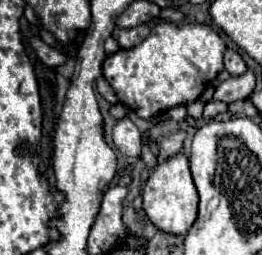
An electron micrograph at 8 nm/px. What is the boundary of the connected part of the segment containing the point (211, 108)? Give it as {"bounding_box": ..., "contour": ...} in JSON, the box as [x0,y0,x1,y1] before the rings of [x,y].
{"bounding_box":[200,101,226,119],"contour":[[[210,101],[210,103],[206,103],[206,107],[204,107],[204,113],[202,113],[202,117],[200,119],[214,119],[216,115],[220,115],[220,113],[224,113],[226,111],[226,103],[216,103],[216,101]]]}

